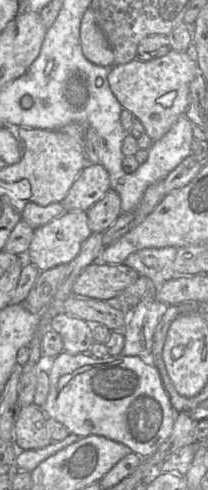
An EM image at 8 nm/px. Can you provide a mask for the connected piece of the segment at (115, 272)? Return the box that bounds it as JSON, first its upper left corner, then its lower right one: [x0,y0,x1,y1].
[72,261,139,300]

